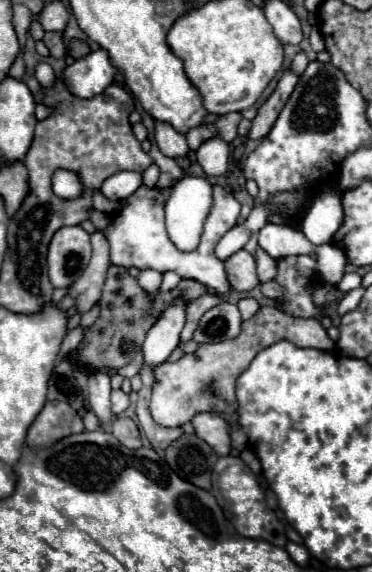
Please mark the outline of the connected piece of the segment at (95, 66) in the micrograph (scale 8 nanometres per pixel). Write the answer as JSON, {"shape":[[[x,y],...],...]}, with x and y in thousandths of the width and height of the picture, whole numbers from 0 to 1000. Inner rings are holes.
{"shape":[[[280,84],[242,91],[231,101],[204,105],[172,122],[172,140],[194,164],[215,171],[242,171],[269,164],[290,147],[301,147],[312,119]]]}

